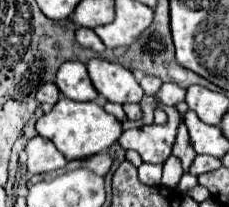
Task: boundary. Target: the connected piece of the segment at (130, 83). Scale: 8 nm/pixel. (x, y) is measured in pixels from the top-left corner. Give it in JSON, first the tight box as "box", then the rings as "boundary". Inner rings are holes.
{"box":[87,59,143,103],"boundary":[[[91,59],[87,63],[89,77],[99,91],[101,97],[105,97],[111,103],[141,103],[143,89],[137,83],[135,75],[125,69],[123,65],[109,63],[105,59]]]}

